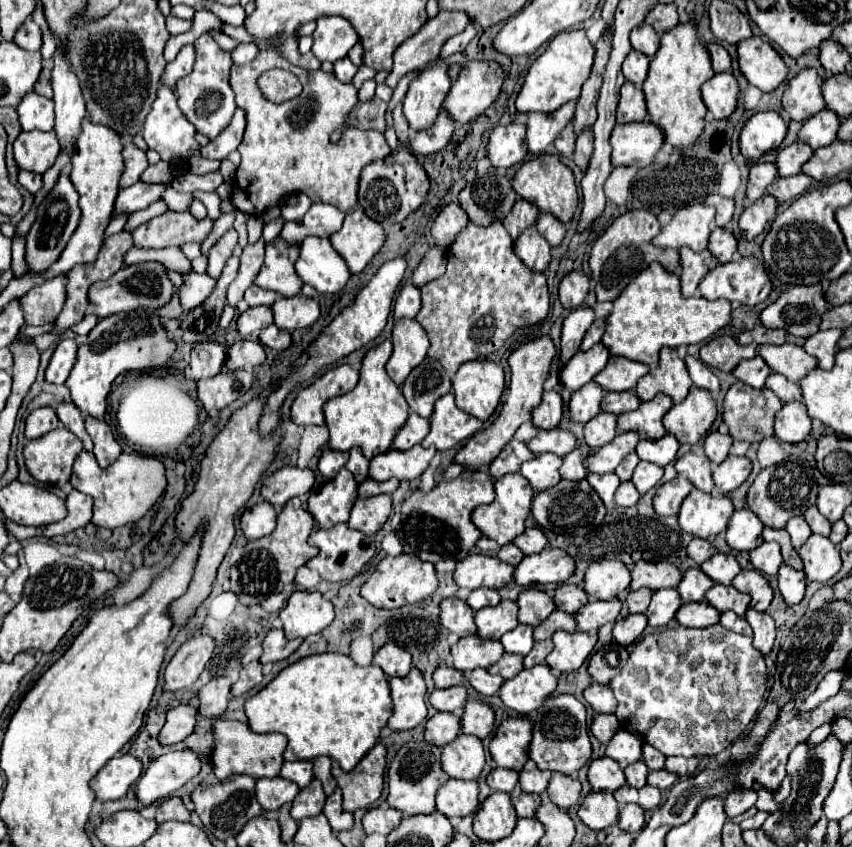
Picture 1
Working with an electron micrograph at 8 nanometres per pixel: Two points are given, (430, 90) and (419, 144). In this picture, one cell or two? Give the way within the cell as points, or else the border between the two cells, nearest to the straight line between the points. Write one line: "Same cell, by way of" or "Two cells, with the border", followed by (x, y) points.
Two cells, with the border (412, 133), (430, 130), (434, 126), (435, 120), (438, 118), (441, 108), (443, 108)

